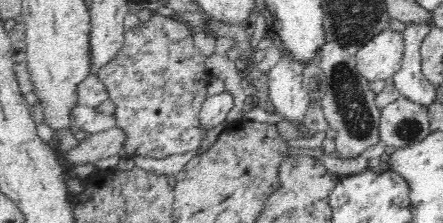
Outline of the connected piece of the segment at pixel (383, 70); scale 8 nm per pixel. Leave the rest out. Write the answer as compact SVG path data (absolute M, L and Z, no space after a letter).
M392 29L383 30L357 52L358 74L369 81L388 82L402 66L404 47L402 33Z

